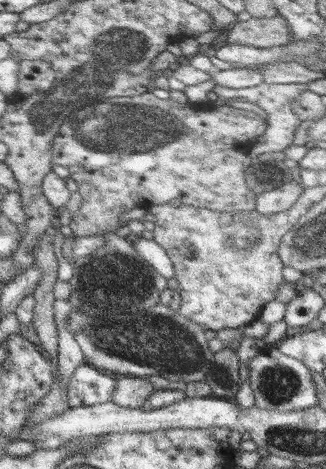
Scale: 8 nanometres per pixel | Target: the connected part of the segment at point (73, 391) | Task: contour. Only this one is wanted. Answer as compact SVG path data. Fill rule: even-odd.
M82 363L74 369L65 388L69 409L108 402L114 385L115 378L111 374Z

